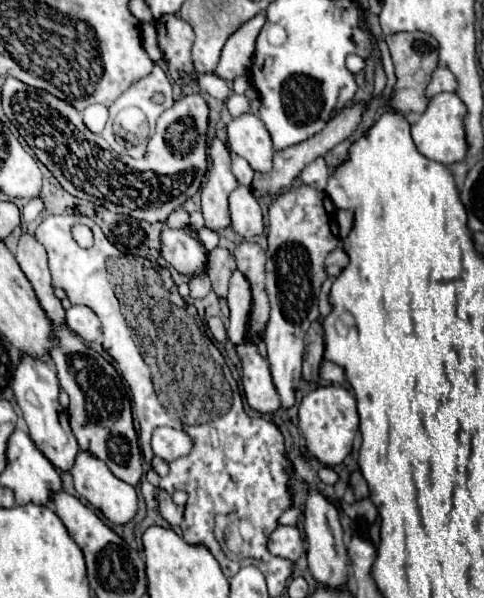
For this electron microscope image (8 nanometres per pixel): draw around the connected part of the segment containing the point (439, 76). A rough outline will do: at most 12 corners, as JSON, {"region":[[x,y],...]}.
{"region":[[437,67],[431,75],[425,95],[457,89],[457,81],[449,69]]}

